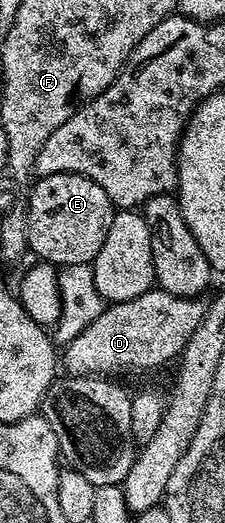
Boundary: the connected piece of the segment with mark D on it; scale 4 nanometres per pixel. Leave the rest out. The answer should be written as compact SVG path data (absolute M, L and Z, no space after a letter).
M159 287L148 289L130 301L106 304L104 311L63 349L63 369L74 377L117 375L124 369L157 369L164 361L180 358L195 327L205 318L204 300L176 297Z

